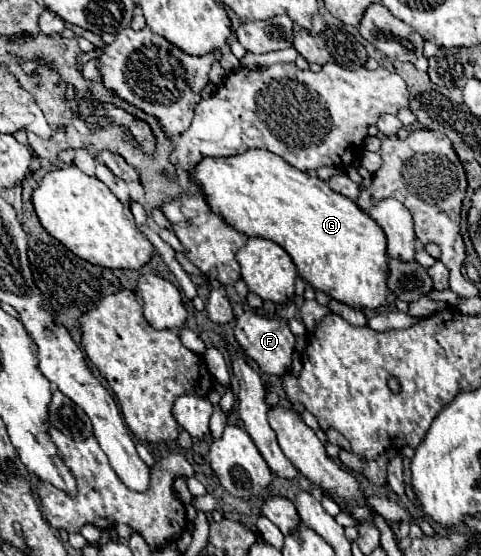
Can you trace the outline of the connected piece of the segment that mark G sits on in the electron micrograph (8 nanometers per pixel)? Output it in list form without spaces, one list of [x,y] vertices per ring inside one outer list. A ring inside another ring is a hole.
[[[261,148],[227,158],[203,158],[191,176],[217,216],[221,216],[231,228],[243,232],[245,236],[259,236],[277,242],[295,262],[299,276],[313,288],[323,290],[331,298],[353,308],[375,310],[385,304],[385,296],[389,292],[385,284],[389,272],[385,234],[381,234],[377,222],[373,222],[373,218],[369,218],[369,214],[365,214],[353,200],[329,190],[327,182],[293,168],[281,156]]]

